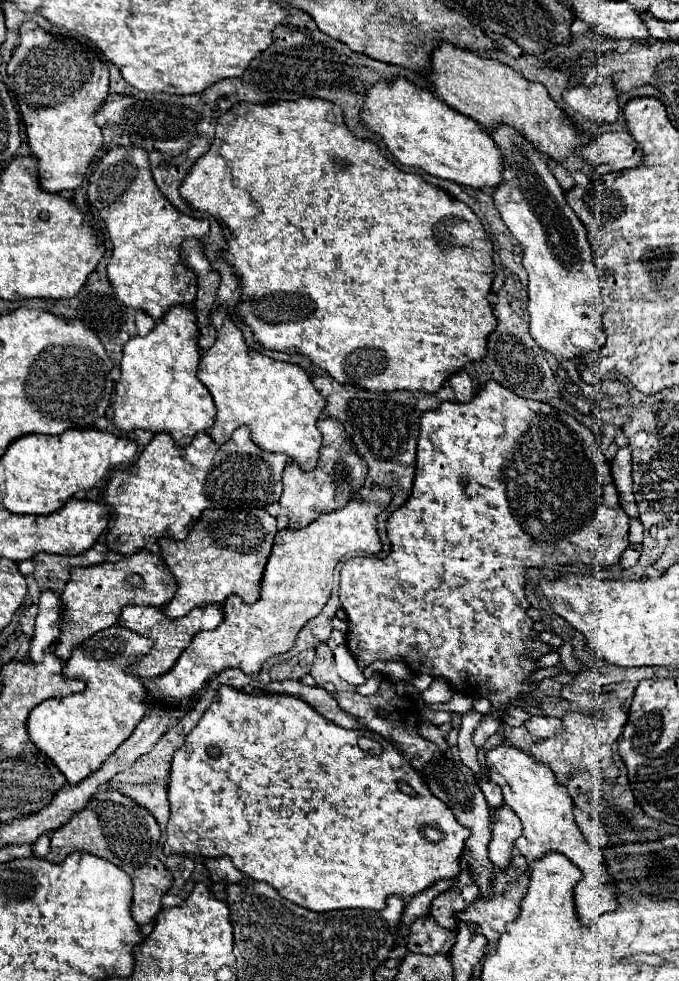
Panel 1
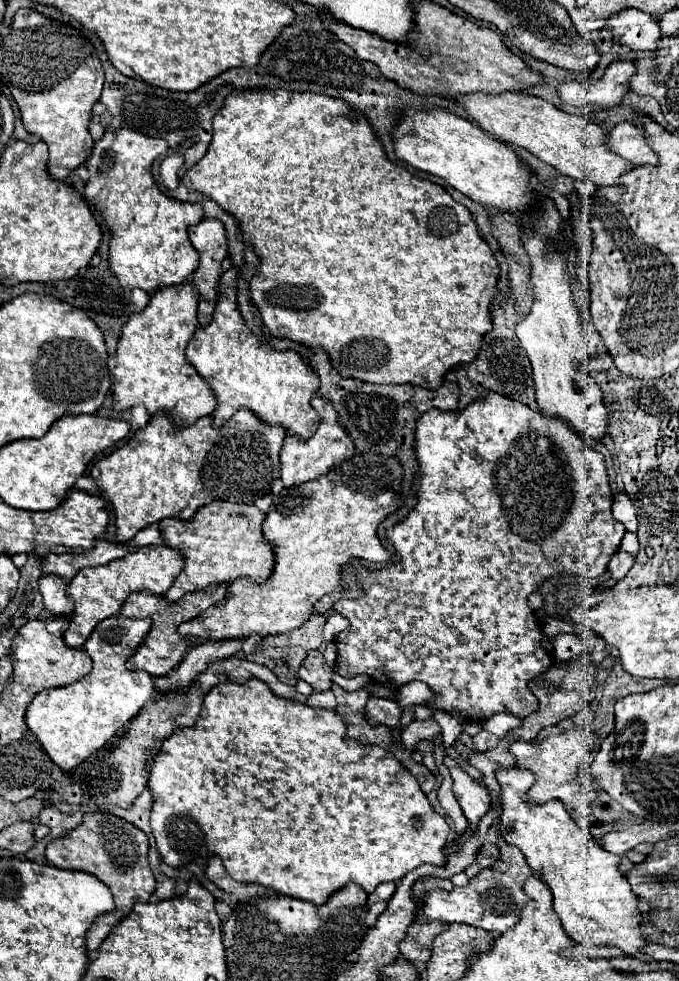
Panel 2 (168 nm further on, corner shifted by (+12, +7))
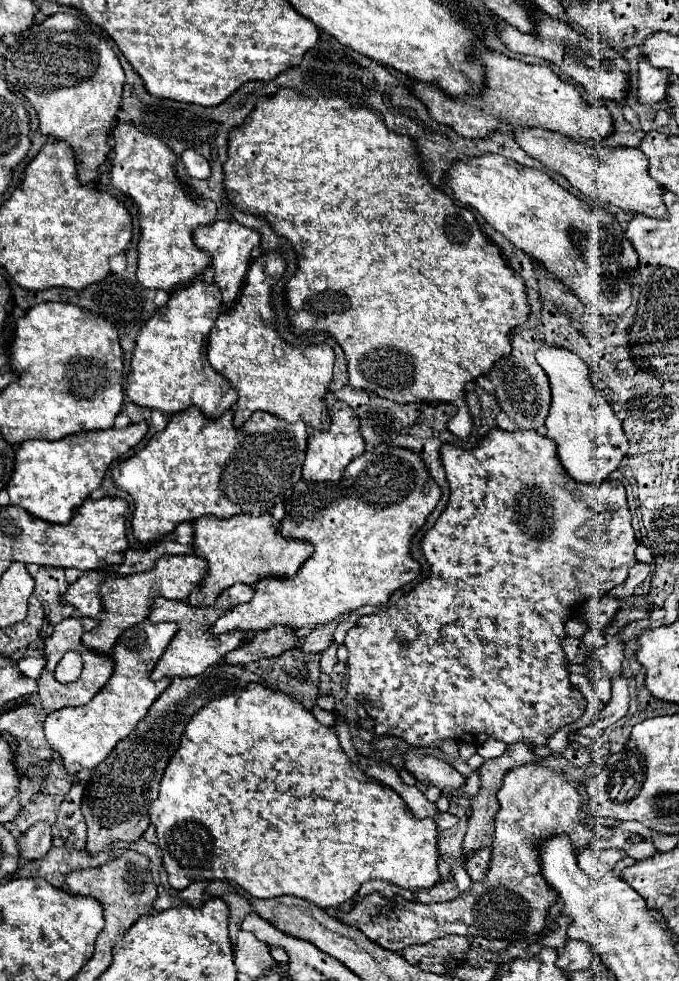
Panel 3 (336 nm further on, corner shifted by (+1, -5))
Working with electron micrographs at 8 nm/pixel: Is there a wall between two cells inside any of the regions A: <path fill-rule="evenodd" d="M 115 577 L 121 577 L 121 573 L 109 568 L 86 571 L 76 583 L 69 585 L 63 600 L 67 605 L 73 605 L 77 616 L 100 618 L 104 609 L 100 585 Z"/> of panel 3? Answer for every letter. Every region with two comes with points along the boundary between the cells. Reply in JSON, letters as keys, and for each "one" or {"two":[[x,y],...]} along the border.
{"A":"one"}

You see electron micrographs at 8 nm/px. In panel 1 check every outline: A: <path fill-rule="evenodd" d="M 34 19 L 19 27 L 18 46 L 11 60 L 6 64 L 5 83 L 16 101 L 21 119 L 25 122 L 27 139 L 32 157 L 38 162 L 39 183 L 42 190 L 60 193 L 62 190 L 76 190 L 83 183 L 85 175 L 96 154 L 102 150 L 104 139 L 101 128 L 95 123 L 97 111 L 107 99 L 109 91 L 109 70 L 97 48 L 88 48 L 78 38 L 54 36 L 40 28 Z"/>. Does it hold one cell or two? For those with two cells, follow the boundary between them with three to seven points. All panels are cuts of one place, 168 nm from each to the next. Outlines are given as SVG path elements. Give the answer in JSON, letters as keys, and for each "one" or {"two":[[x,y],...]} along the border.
{"A":"one"}

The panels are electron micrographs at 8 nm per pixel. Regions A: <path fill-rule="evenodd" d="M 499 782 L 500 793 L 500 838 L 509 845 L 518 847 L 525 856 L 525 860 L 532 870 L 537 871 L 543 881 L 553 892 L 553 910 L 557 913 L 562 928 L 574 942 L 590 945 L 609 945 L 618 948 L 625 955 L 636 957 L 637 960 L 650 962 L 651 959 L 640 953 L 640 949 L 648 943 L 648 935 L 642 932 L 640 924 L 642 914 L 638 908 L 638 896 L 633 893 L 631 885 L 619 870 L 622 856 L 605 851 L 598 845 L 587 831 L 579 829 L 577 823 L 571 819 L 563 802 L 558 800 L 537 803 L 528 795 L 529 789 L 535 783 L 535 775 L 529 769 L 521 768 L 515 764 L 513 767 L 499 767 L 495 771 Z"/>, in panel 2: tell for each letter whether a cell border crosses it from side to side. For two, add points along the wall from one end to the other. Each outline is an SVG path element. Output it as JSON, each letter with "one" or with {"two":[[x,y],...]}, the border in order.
{"A":"one"}

